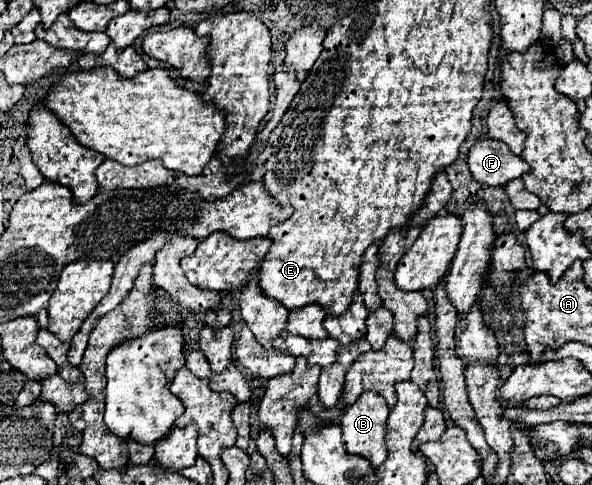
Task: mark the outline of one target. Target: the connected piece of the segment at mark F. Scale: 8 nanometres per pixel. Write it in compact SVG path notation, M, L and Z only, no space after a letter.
M479 139L473 145L467 163L477 183L495 187L501 187L529 171L529 165L519 155L511 153L507 145L495 139Z

